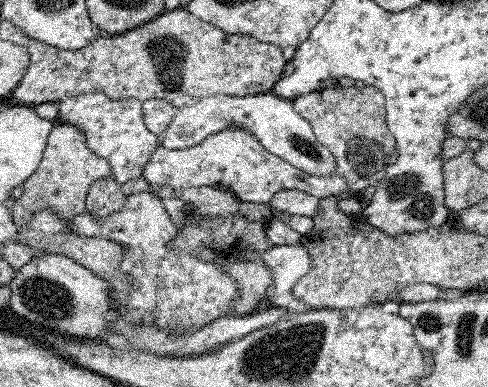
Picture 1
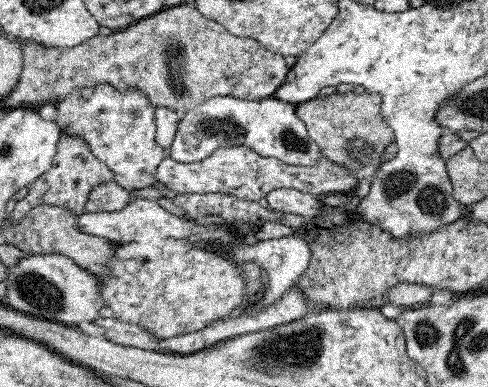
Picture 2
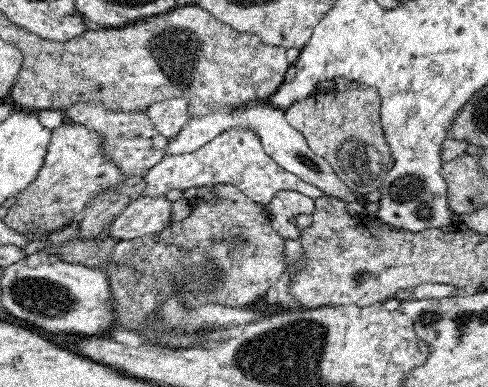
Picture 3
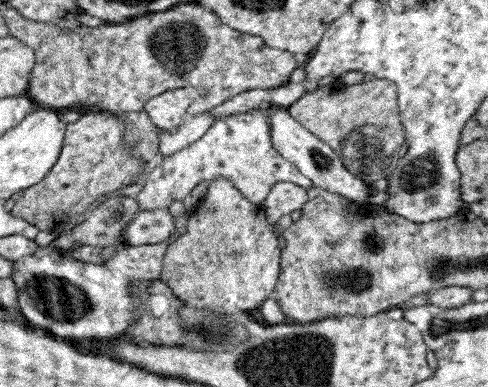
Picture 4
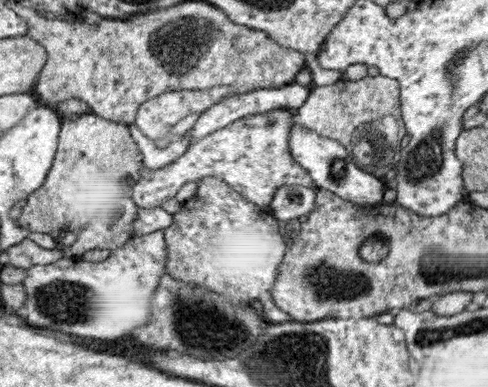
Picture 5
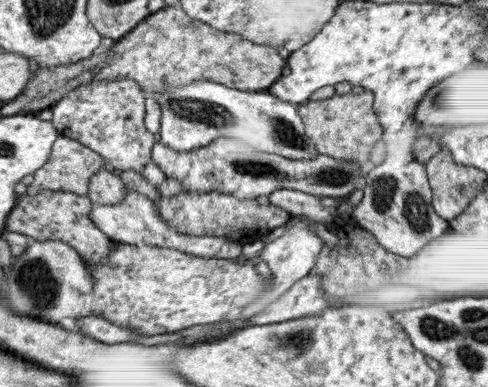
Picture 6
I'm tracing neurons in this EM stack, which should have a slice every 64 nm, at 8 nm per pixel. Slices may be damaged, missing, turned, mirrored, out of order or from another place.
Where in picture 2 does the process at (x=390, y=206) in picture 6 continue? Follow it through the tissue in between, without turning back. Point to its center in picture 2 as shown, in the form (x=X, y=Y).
(x=416, y=58)

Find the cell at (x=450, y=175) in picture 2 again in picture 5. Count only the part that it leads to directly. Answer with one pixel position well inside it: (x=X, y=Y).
(x=487, y=156)

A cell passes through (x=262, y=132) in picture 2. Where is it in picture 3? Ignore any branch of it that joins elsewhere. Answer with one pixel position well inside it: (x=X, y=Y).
(x=289, y=150)

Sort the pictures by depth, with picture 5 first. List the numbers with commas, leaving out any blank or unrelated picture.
5, 4, 3, 1, 2, 6

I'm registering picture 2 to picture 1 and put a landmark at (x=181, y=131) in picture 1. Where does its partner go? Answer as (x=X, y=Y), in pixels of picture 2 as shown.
(x=191, y=143)

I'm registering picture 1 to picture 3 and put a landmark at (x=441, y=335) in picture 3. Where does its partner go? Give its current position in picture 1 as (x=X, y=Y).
(x=445, y=342)

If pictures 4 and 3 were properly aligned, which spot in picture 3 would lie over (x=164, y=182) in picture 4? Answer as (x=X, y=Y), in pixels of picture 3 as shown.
(x=164, y=181)

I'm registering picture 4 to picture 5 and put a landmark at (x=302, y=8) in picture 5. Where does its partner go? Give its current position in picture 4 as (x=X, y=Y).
(x=300, y=13)

